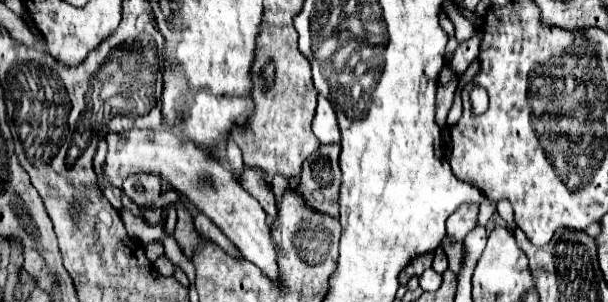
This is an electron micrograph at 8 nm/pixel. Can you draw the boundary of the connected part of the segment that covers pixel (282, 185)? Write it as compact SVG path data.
M274 177L274 183L272 183L272 191L274 191L274 197L276 197L276 203L278 201L282 201L282 195L286 193L286 191L290 191L290 185L288 185L288 181L286 179L282 179L282 177Z

